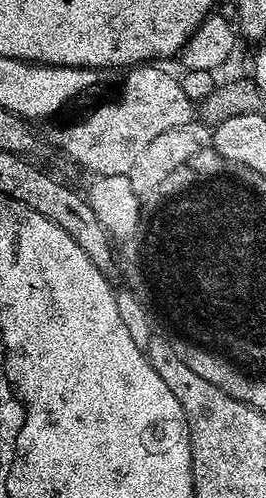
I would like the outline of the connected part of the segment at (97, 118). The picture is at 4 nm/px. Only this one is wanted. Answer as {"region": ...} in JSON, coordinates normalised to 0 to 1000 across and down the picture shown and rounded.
{"region":[[[590,131],[504,133],[470,153],[462,175],[440,203],[365,217],[335,235],[297,247],[207,261],[192,271],[195,287],[267,323],[305,331],[353,353],[474,353],[511,315],[541,303],[553,289],[635,261],[699,257],[737,237],[733,207],[695,191],[677,161],[654,159]]]}

